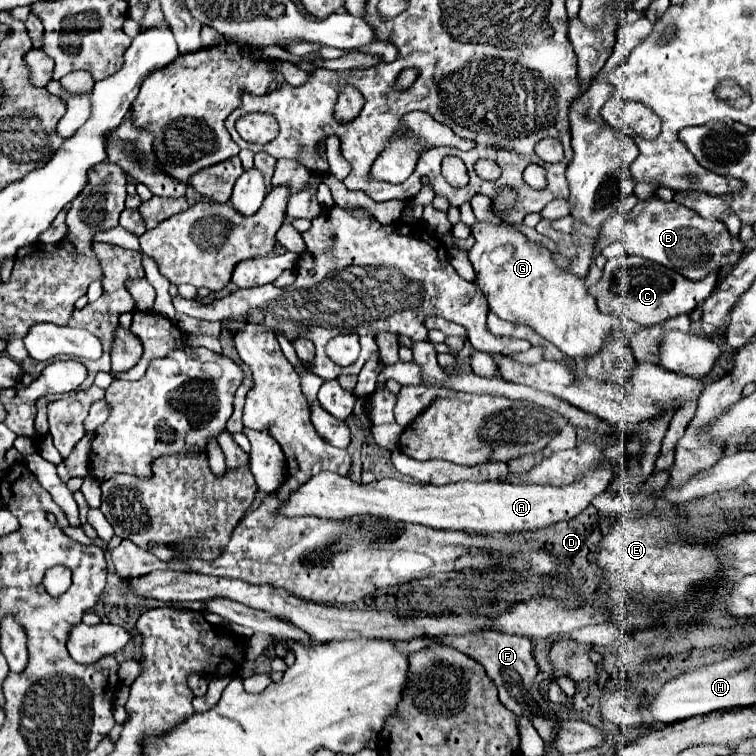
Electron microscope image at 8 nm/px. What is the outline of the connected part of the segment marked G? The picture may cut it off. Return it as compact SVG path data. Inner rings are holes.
M499 188L497 196L491 202L491 212L499 222L477 222L471 228L471 234L475 238L475 246L469 250L469 260L475 266L477 284L483 290L491 312L495 312L503 320L531 326L537 334L541 334L545 340L555 344L569 358L587 358L595 352L599 352L603 348L605 334L611 328L615 328L617 320L613 316L605 316L603 312L599 312L597 302L587 292L585 280L581 280L579 276L573 276L571 272L559 268L553 262L551 250L541 246L539 242L527 240L511 222L507 222L505 216L511 212L511 208L515 204L517 204L517 190L515 188L509 188L509 190Z

